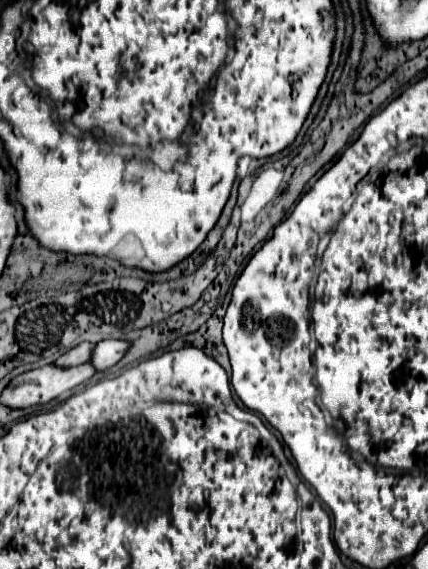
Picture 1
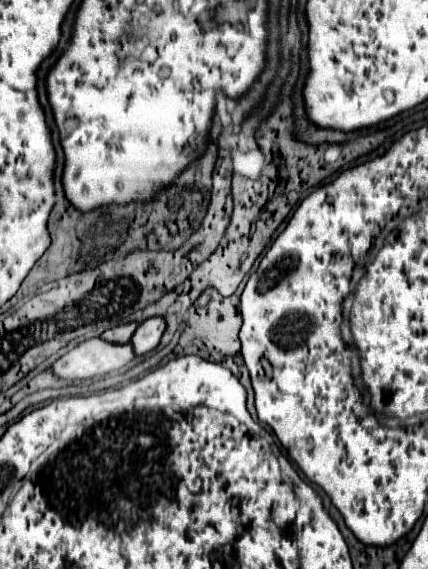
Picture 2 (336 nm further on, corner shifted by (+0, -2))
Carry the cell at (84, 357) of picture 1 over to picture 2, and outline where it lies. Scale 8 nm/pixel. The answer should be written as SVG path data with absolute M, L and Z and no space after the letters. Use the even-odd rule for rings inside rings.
M127 323L127 325L119 325L119 327L113 327L113 329L107 329L101 339L103 341L109 341L109 343L117 343L117 345L123 345L123 343L129 343L133 331L137 329L137 323Z

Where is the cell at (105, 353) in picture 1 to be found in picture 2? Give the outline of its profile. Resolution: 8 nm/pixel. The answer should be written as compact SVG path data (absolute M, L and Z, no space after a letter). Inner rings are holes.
M151 317L151 319L143 321L143 323L135 329L135 333L133 333L133 337L131 337L131 345L133 345L135 355L145 355L145 353L153 351L153 349L159 345L159 339L161 339L163 331L165 331L163 319Z

